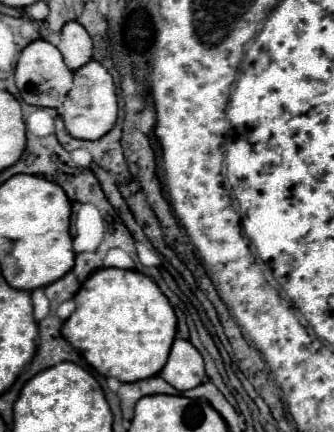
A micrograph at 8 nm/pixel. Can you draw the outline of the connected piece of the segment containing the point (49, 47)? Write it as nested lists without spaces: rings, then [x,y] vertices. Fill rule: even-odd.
[[[36,39],[20,53],[16,65],[16,87],[28,105],[58,109],[64,97],[68,95],[68,91],[72,89],[72,71],[66,67],[60,51],[52,43],[44,39]]]

